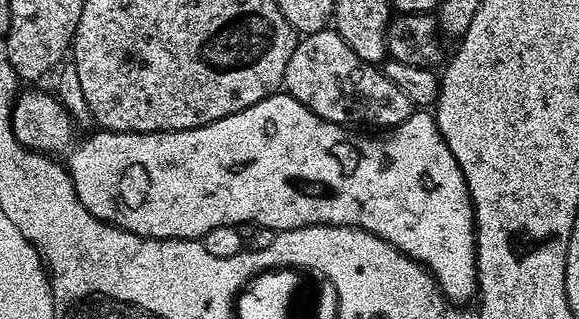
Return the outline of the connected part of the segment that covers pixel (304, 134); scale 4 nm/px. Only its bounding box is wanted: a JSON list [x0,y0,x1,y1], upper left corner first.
[65,94,475,302]

